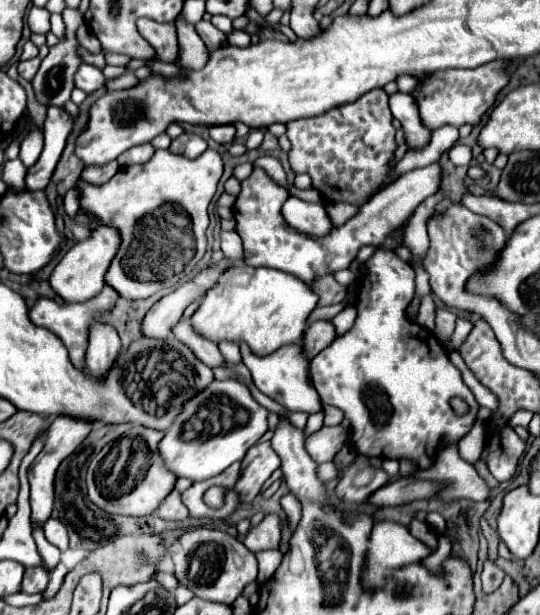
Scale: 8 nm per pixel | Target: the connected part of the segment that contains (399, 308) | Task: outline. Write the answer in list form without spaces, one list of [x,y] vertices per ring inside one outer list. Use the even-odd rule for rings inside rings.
[[[375,250],[375,254],[367,260],[367,274],[365,274],[363,280],[361,280],[361,288],[359,288],[359,296],[357,296],[357,306],[355,306],[357,312],[359,312],[359,316],[357,316],[357,320],[355,320],[355,326],[353,326],[349,332],[345,332],[343,336],[337,336],[331,346],[327,346],[325,350],[321,350],[321,352],[311,360],[311,378],[313,378],[313,386],[315,386],[315,390],[319,392],[321,400],[323,400],[325,404],[337,406],[337,408],[341,408],[341,410],[345,412],[345,418],[351,422],[351,444],[353,444],[353,448],[355,448],[359,454],[377,456],[377,458],[393,458],[393,460],[411,458],[411,460],[417,462],[419,468],[425,470],[425,468],[431,468],[431,464],[435,462],[437,450],[439,450],[445,442],[459,442],[459,438],[465,436],[465,434],[471,430],[471,426],[473,426],[473,422],[475,422],[475,414],[477,414],[477,410],[479,410],[479,404],[475,402],[471,390],[463,384],[461,372],[451,364],[451,360],[447,358],[447,352],[445,352],[443,344],[437,340],[437,336],[435,336],[431,330],[427,330],[427,328],[423,328],[423,326],[419,326],[419,324],[415,324],[415,322],[411,322],[411,320],[407,318],[407,312],[405,312],[405,310],[407,310],[407,306],[411,304],[413,296],[415,296],[415,272],[413,272],[413,268],[411,268],[407,262],[399,260],[393,250]],[[455,396],[463,398],[463,400],[469,404],[467,414],[457,416],[457,414],[453,412],[453,408],[451,408],[449,402],[451,402],[451,398],[455,398]]]

